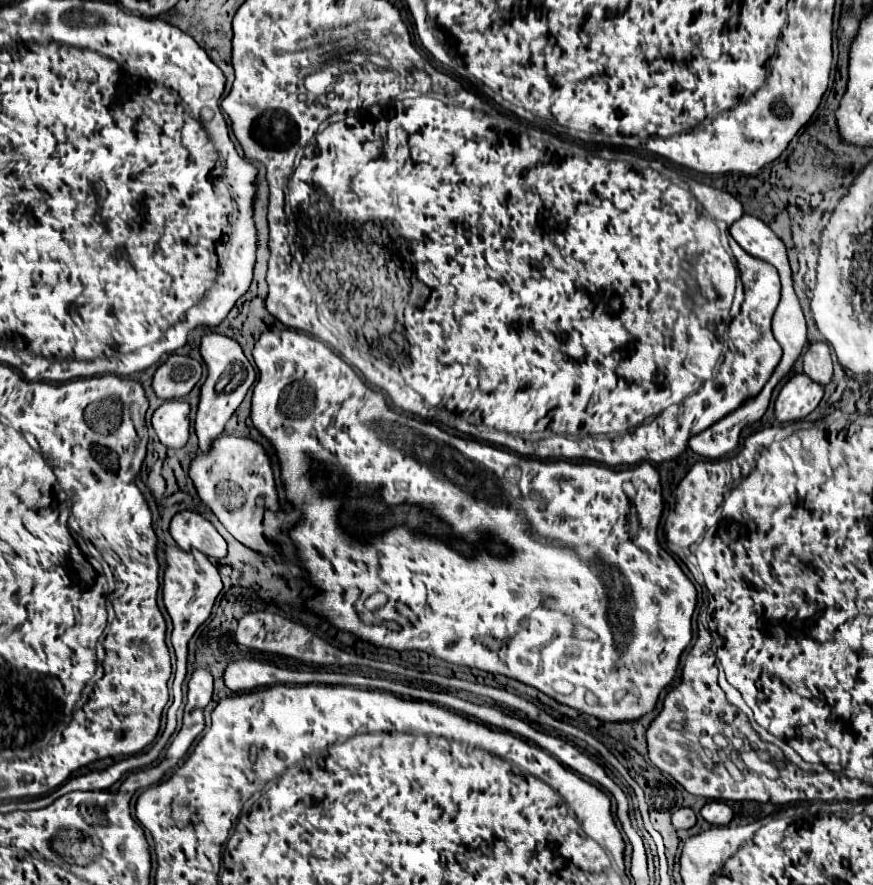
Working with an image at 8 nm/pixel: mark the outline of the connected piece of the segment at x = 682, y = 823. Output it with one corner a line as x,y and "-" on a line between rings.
680,808
678,812
674,812
672,814
672,826
676,828
676,830
680,830
680,828
692,828
696,824
696,814
690,810
690,808

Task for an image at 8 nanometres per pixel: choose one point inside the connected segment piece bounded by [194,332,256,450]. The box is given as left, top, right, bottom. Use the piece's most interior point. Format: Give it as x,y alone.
230,374

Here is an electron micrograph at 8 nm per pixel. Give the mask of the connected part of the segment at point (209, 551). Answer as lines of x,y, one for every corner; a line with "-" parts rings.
194,510
178,512
170,522
170,534
182,550
200,550
208,558
226,556
226,540
210,520

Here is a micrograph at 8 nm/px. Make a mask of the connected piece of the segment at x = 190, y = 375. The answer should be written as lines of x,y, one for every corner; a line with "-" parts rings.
170,354
164,364
160,364
152,378
152,388
158,398
172,400
186,396
202,376
200,362
190,356

